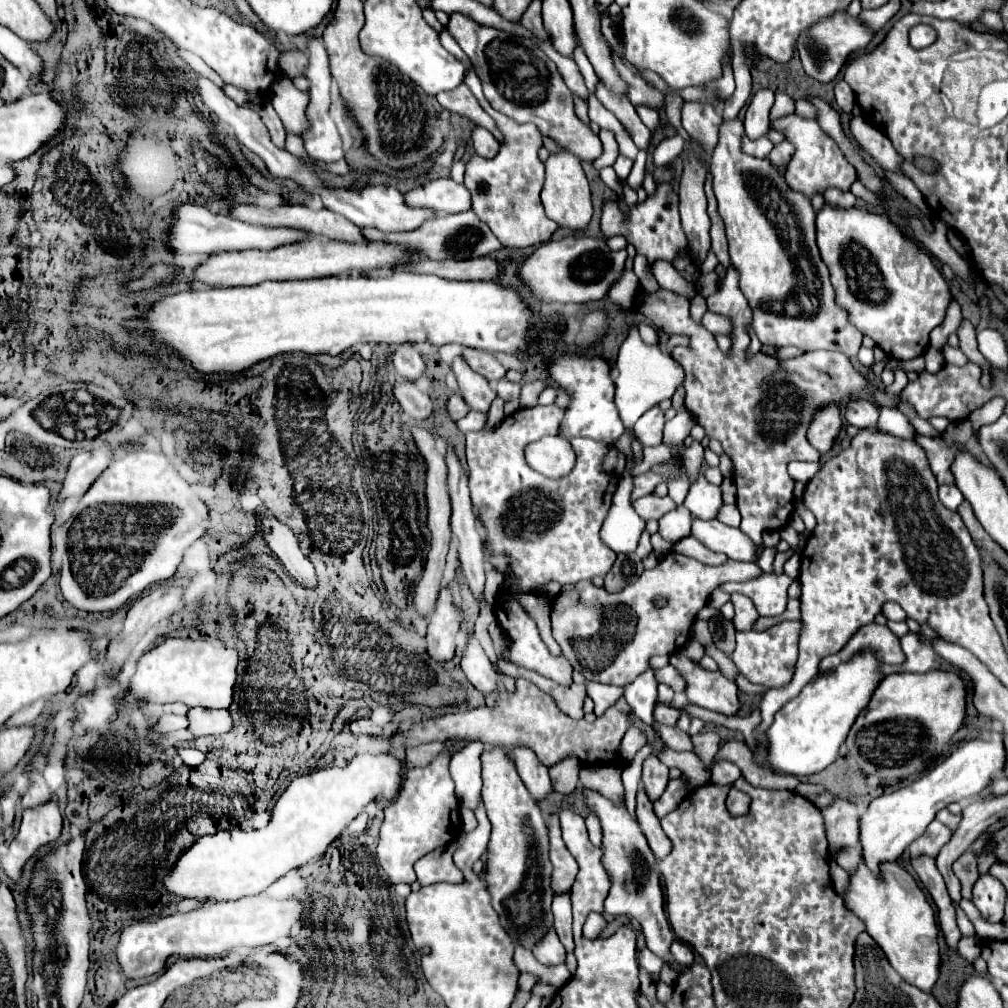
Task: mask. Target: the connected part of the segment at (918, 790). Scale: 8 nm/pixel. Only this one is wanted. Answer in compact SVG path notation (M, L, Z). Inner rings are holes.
M993 732L989 740L971 740L955 748L949 758L931 768L925 776L915 780L913 784L871 800L867 812L861 814L859 820L861 858L865 866L873 874L881 876L881 866L885 862L897 862L905 848L925 832L925 828L941 808L945 808L951 802L959 802L963 798L983 792L989 786L995 772L1003 768L1003 762L1005 762L1003 736L999 732Z

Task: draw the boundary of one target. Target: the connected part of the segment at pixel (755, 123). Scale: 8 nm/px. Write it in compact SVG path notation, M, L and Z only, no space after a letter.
M759 90L745 114L745 134L749 140L757 140L769 132L769 110L773 106L775 94L771 90Z

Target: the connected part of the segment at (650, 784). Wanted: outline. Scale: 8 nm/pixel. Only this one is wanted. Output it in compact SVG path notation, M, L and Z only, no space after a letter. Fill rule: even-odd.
M647 756L643 762L643 786L651 800L657 800L669 782L669 768L655 756Z

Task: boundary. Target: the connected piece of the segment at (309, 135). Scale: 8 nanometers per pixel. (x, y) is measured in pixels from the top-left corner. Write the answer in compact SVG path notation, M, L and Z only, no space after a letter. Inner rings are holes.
M311 38L307 42L307 66L305 66L305 72L303 76L307 78L309 82L309 106L307 106L307 118L309 118L309 128L301 134L303 138L303 146L305 146L305 152L311 160L317 160L317 162L325 162L325 164L331 164L331 162L337 162L343 158L343 146L341 146L341 136L337 132L337 126L331 118L331 112L329 112L329 106L331 106L331 72L329 72L329 62L327 62L327 52L321 44L319 38Z

